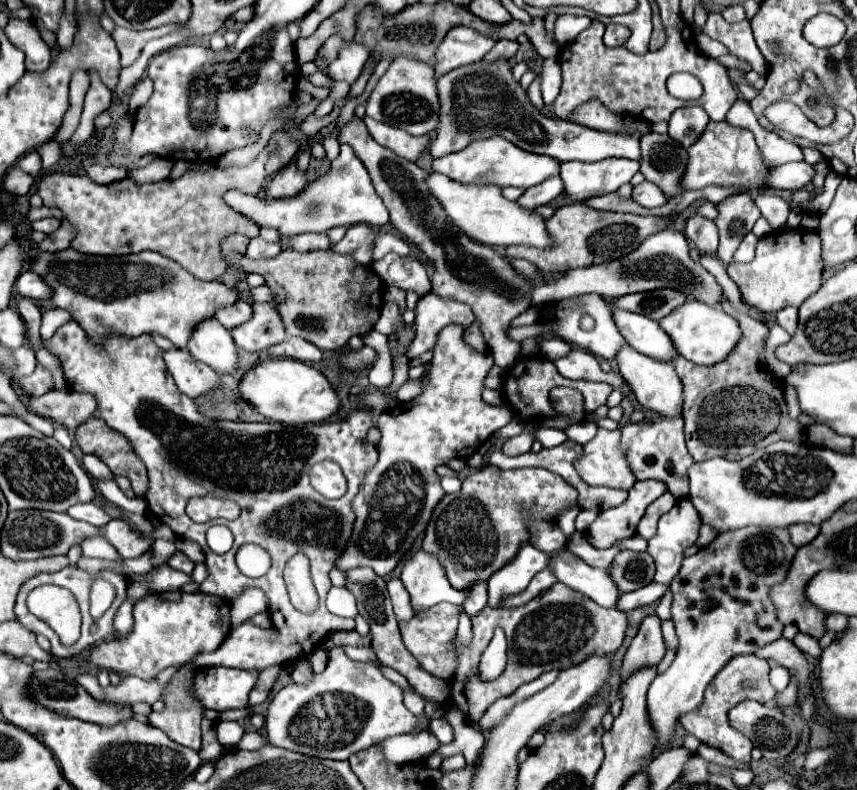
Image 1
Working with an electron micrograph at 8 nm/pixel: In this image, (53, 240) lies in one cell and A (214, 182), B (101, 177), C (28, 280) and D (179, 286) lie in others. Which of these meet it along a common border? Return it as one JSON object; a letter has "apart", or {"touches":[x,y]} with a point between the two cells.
{"A":{"touches":[72,226]},"B":"apart","C":"apart","D":{"touches":[54,251]}}

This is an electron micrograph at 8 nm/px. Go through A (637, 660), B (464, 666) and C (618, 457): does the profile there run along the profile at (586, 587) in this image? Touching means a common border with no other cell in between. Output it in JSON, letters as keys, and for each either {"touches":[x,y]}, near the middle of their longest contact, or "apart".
{"A":"apart","B":{"touches":[587,595]},"C":"apart"}

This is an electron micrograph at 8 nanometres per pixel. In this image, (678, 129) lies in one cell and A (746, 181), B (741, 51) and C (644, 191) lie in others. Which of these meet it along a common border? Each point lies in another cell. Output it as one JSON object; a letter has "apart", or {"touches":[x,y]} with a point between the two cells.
{"A":{"touches":[699,136]},"B":"apart","C":"apart"}

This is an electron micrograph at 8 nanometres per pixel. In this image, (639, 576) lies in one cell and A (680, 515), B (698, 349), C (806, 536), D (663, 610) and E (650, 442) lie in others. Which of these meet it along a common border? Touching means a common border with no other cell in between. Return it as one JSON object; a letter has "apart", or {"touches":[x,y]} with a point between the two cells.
{"A":{"touches":[654,564]},"B":"apart","C":"apart","D":"apart","E":"apart"}

